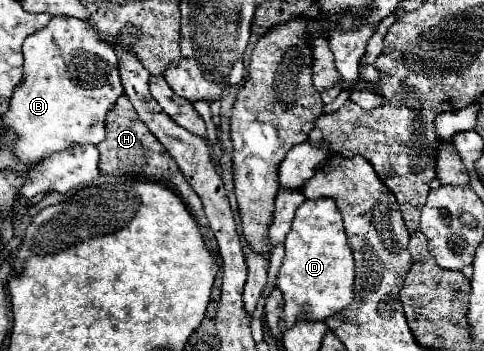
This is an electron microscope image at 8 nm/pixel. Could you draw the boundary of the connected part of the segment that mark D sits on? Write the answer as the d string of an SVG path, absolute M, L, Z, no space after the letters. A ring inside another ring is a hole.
M306 199L296 211L284 247L286 255L276 285L284 295L282 323L286 329L290 329L298 319L324 321L352 303L354 259L334 199Z

